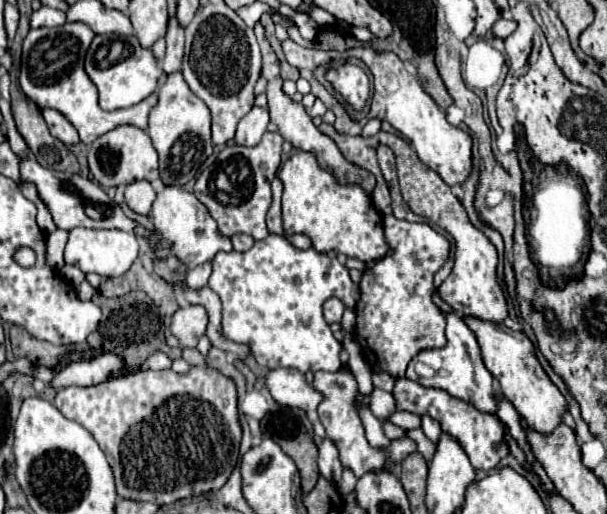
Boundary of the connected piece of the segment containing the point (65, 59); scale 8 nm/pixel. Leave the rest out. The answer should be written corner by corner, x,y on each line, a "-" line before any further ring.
65,23
63,27
41,27
31,29
23,41
23,61
19,71
19,83
23,93
35,101
39,109
55,109
59,111
77,131
81,143
91,145
97,137
113,131
119,125
133,125
139,129
147,129
147,115
157,105
157,95
145,97
145,101
117,111
103,111
97,105
97,89
89,81
83,59
91,45
95,33
81,23

